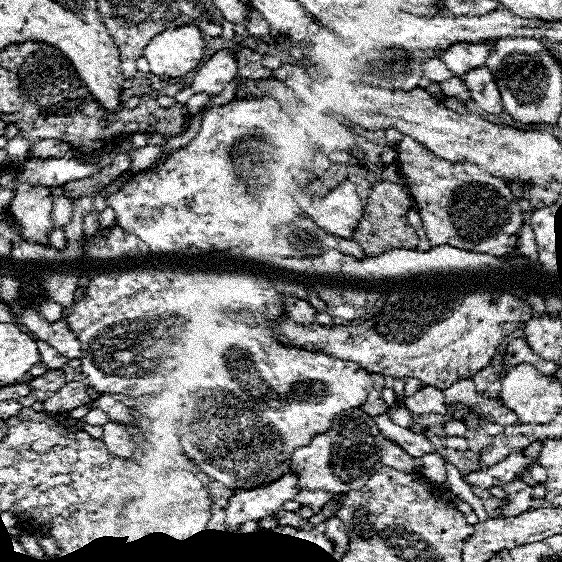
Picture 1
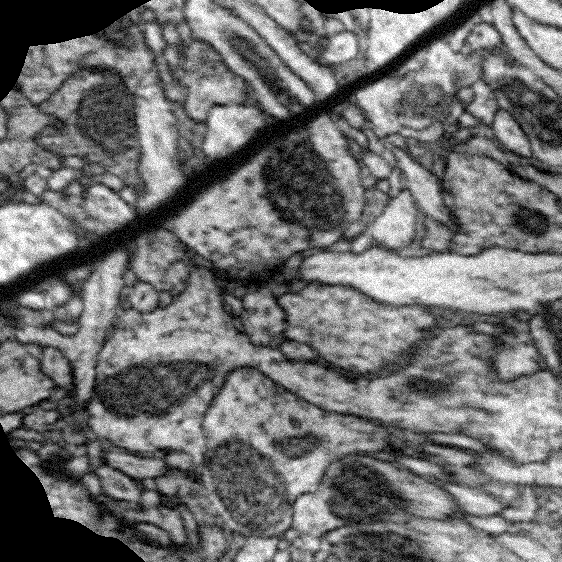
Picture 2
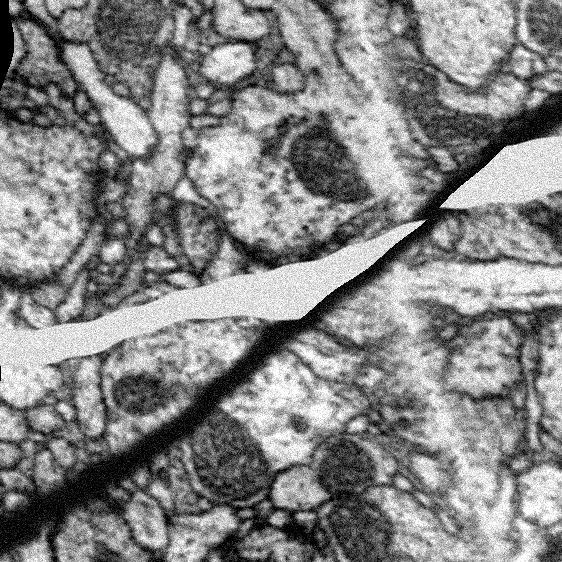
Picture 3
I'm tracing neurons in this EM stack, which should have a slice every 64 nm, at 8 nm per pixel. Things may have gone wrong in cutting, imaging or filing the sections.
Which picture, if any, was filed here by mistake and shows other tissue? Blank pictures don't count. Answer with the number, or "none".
none

